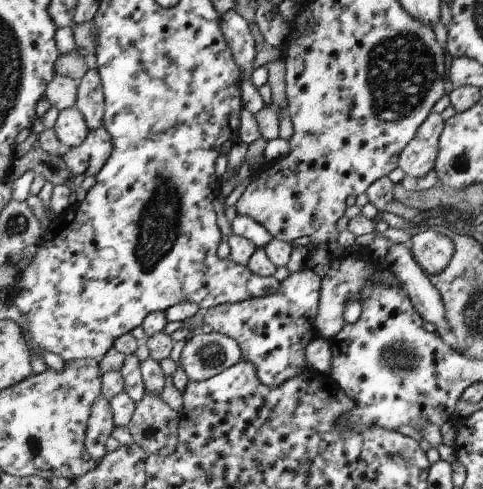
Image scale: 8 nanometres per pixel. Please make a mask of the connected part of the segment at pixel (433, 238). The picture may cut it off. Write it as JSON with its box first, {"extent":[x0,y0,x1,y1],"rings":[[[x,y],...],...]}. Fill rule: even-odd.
{"extent":[408,228,455,276],"rings":[[[431,228],[412,236],[408,245],[414,260],[428,276],[440,274],[448,266],[455,249],[451,238]]]}

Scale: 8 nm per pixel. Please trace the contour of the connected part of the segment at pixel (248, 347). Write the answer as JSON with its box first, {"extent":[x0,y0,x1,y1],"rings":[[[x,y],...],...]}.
{"extent":[203,268,322,387],"rings":[[[305,268],[283,280],[280,290],[272,295],[209,308],[203,322],[240,344],[243,359],[255,364],[259,379],[265,385],[280,387],[307,366],[304,352],[306,345],[318,336],[315,320],[321,294],[322,277]]]}

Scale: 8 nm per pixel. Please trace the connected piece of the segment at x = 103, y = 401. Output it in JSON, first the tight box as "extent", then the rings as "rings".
{"extent":[86,396,114,462],"rings":[[[100,396],[96,399],[91,418],[87,422],[86,452],[93,462],[100,462],[107,452],[107,440],[111,438],[114,423],[112,422],[112,408],[109,400]]]}

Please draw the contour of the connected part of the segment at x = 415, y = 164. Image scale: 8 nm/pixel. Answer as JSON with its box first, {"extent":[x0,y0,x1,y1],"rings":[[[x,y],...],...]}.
{"extent":[399,113,445,178],"rings":[[[430,113],[418,127],[414,138],[402,149],[399,167],[406,175],[414,178],[426,177],[434,170],[445,121],[440,113]]]}

